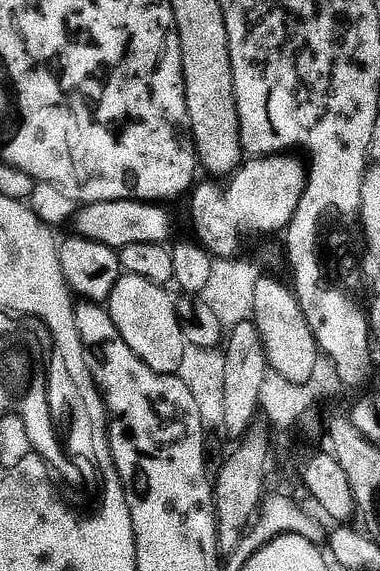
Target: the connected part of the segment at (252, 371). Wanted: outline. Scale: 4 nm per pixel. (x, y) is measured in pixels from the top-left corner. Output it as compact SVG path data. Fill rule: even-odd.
M239 320L232 326L235 327L232 330L230 327L229 337L226 339L227 354L224 353L221 358L224 362L224 418L221 426L222 429L227 429L235 440L239 440L252 429L255 412L260 411L262 384L269 375L269 367L255 323L250 320Z

